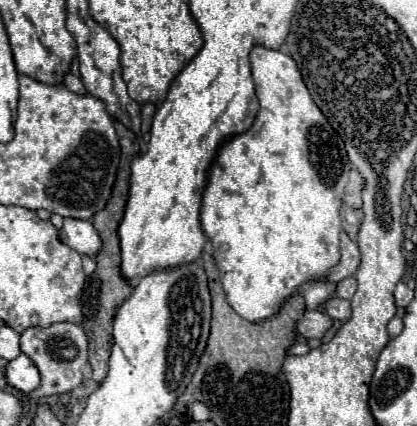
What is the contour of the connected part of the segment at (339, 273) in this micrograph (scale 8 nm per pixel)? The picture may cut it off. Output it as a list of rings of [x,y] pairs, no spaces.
[[[343,231],[341,233],[341,261],[339,261],[339,265],[335,265],[329,271],[327,279],[335,281],[335,283],[343,281],[345,277],[355,275],[355,271],[359,269],[359,263],[361,263],[361,253],[359,253],[357,245],[349,239],[349,235]]]

